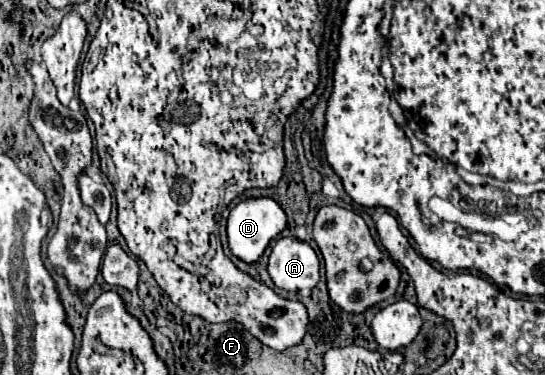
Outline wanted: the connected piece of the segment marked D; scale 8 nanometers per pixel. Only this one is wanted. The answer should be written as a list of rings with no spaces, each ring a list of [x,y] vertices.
[[[246,199],[242,203],[238,203],[230,217],[228,217],[228,245],[234,257],[242,259],[244,263],[256,263],[260,259],[260,255],[264,253],[264,249],[268,247],[268,243],[278,237],[282,233],[282,229],[286,227],[286,213],[282,211],[282,207],[268,199]]]

